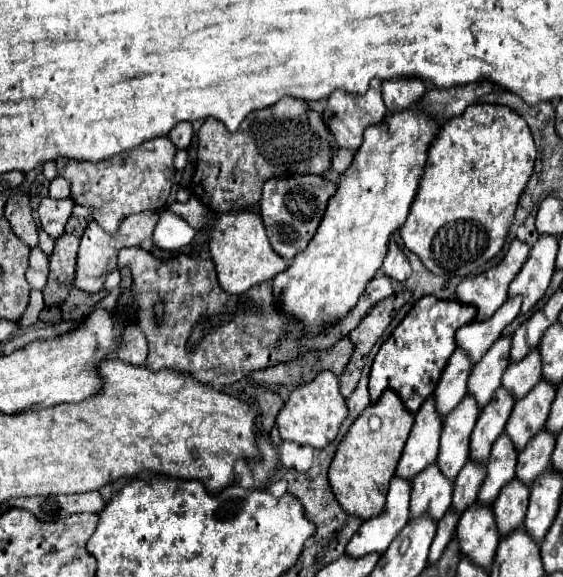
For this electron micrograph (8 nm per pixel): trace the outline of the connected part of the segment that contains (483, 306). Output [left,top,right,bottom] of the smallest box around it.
[456,238,530,320]

